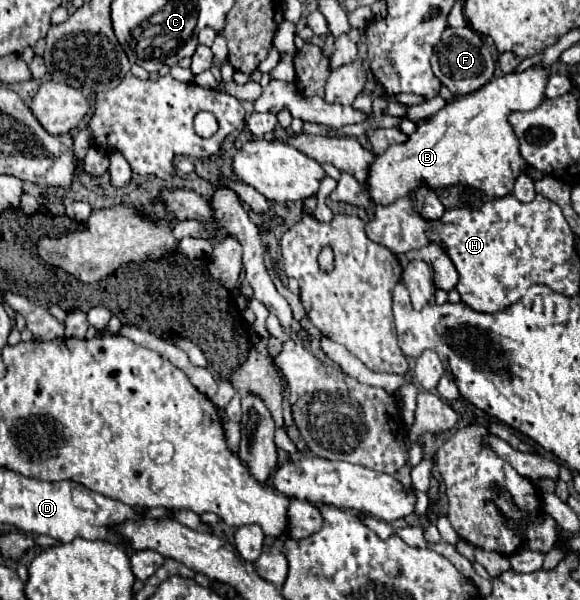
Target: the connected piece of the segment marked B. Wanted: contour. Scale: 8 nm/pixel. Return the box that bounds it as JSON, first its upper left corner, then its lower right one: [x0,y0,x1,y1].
[364,64,550,206]

